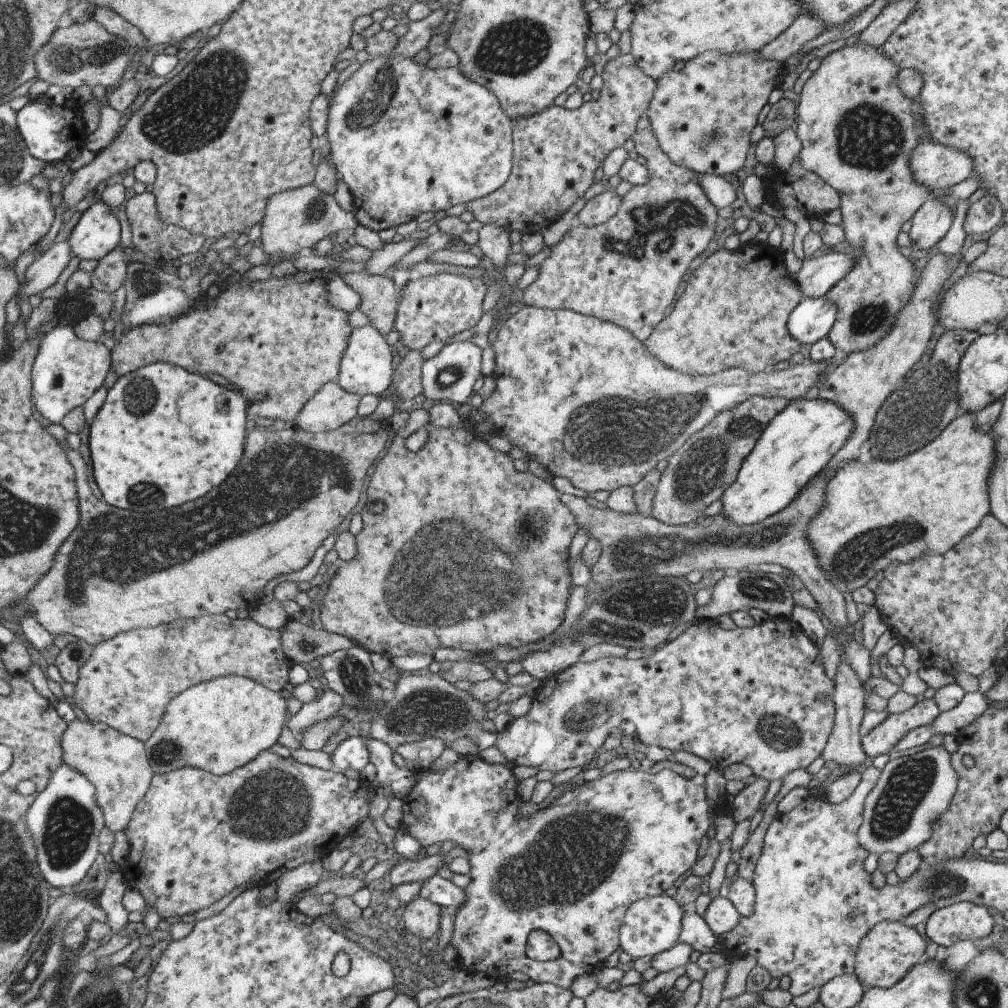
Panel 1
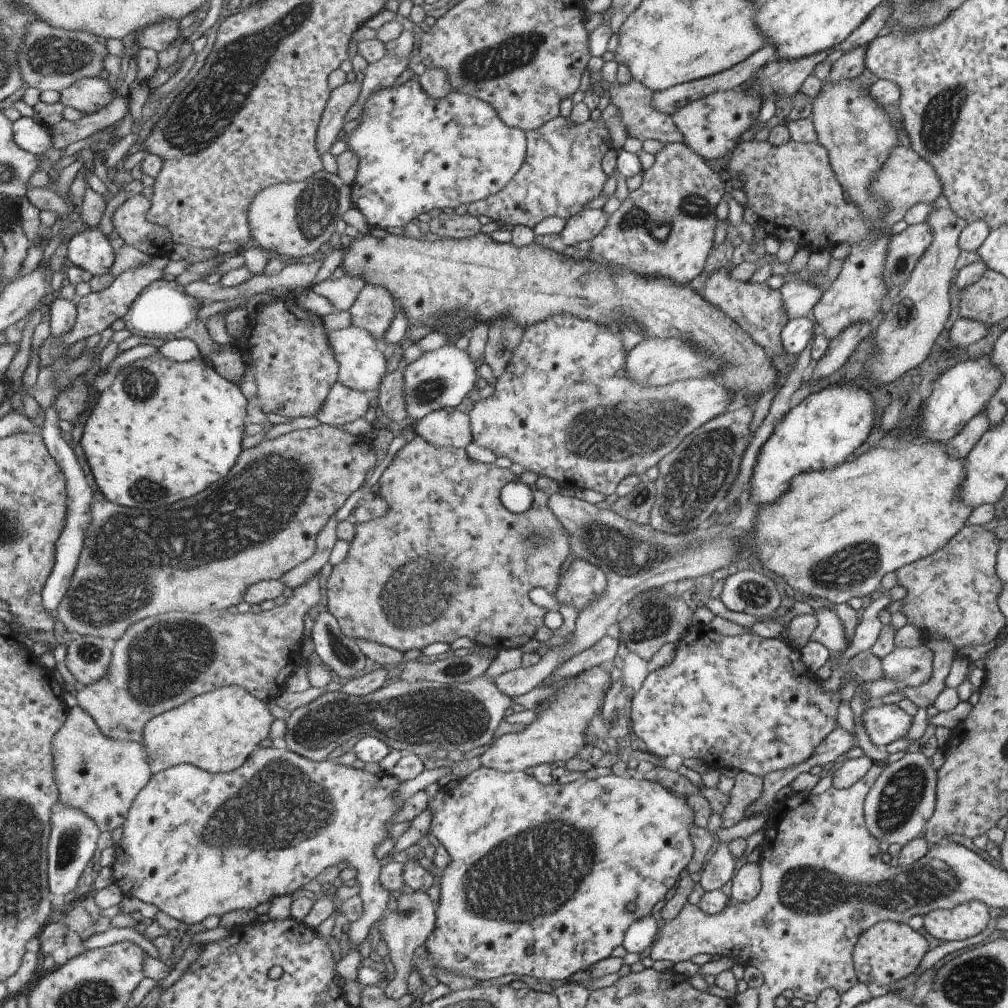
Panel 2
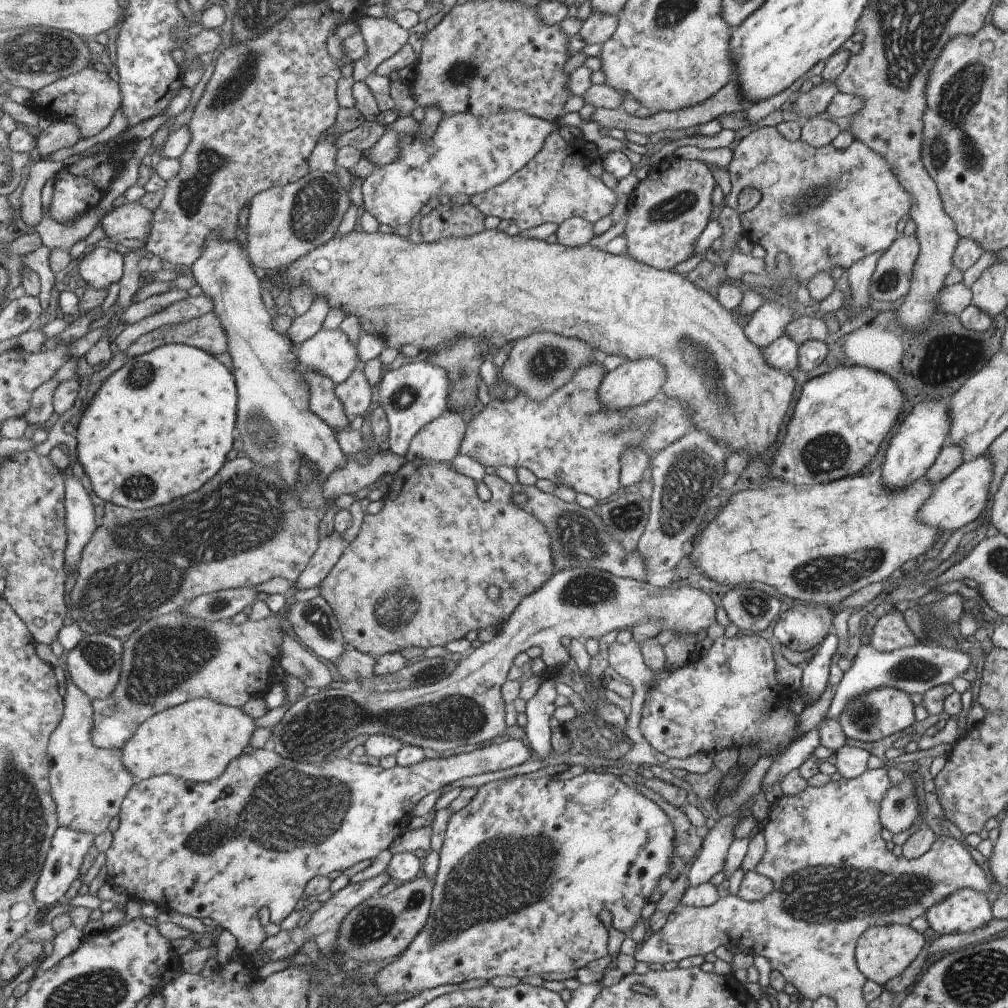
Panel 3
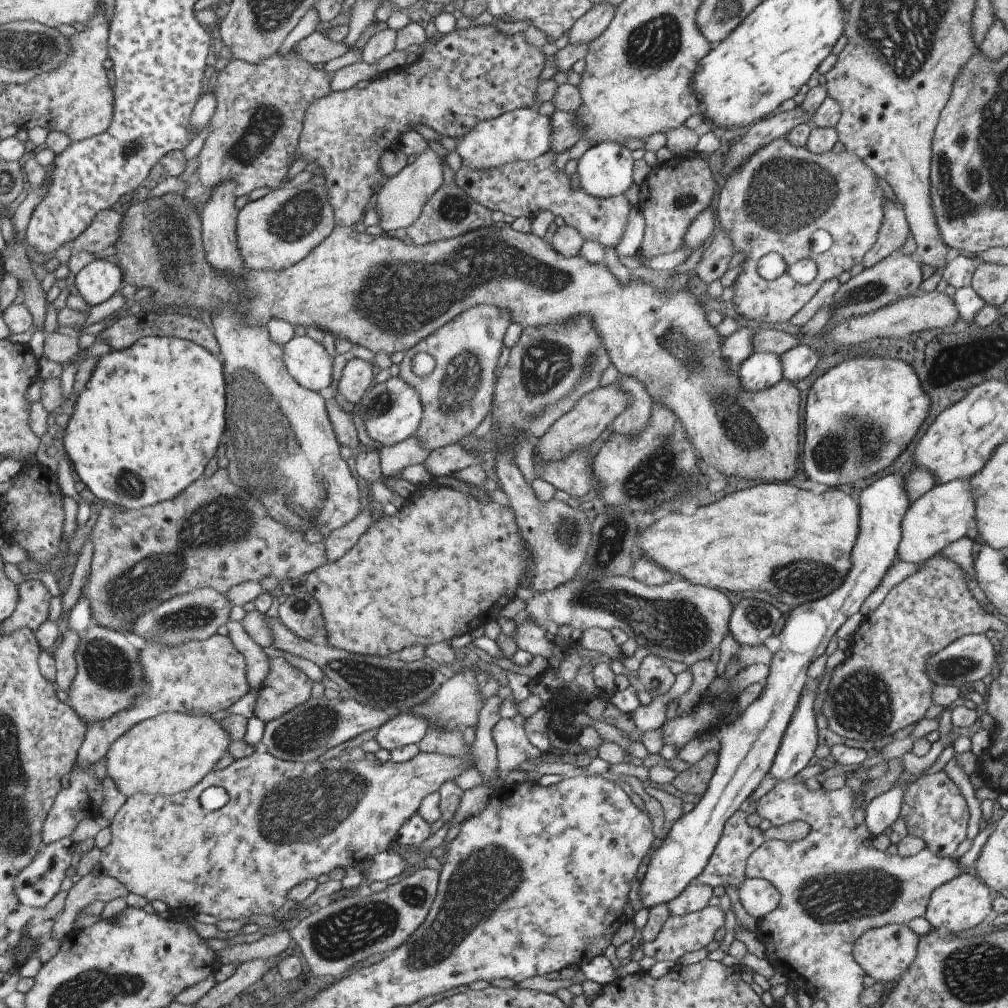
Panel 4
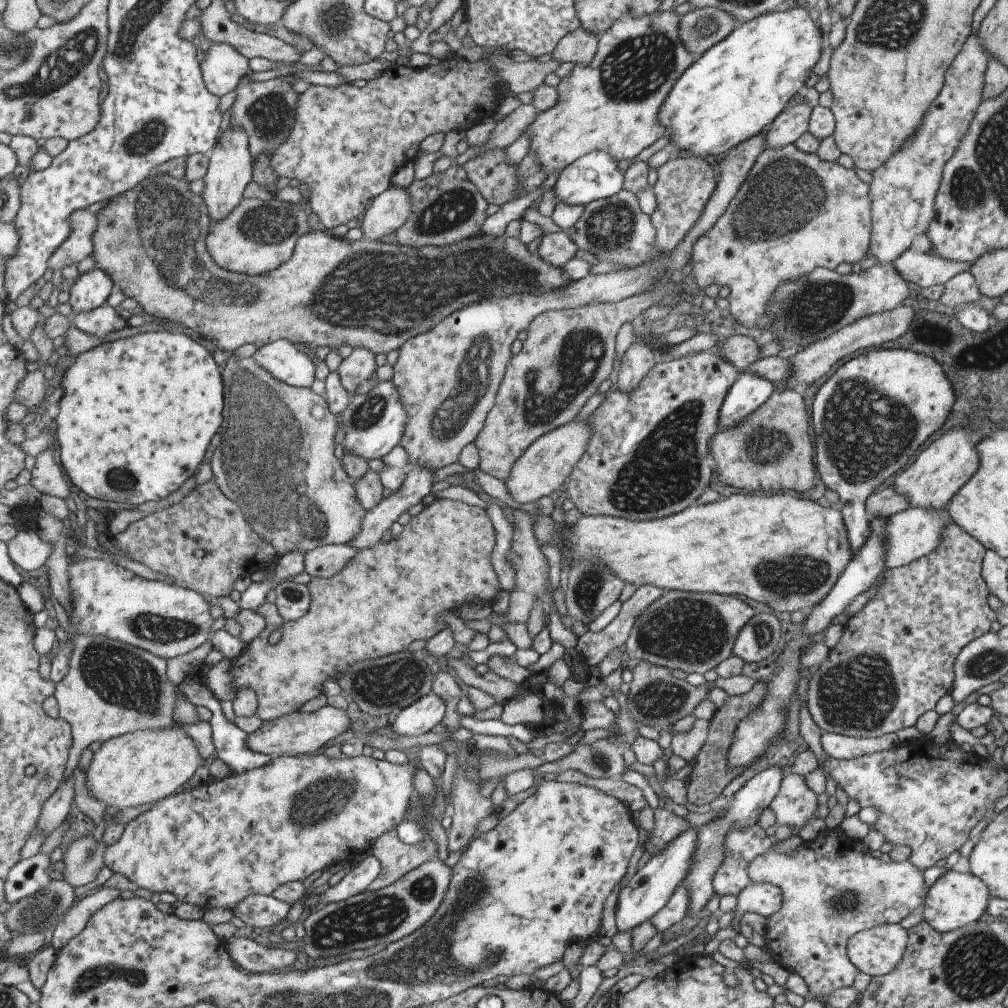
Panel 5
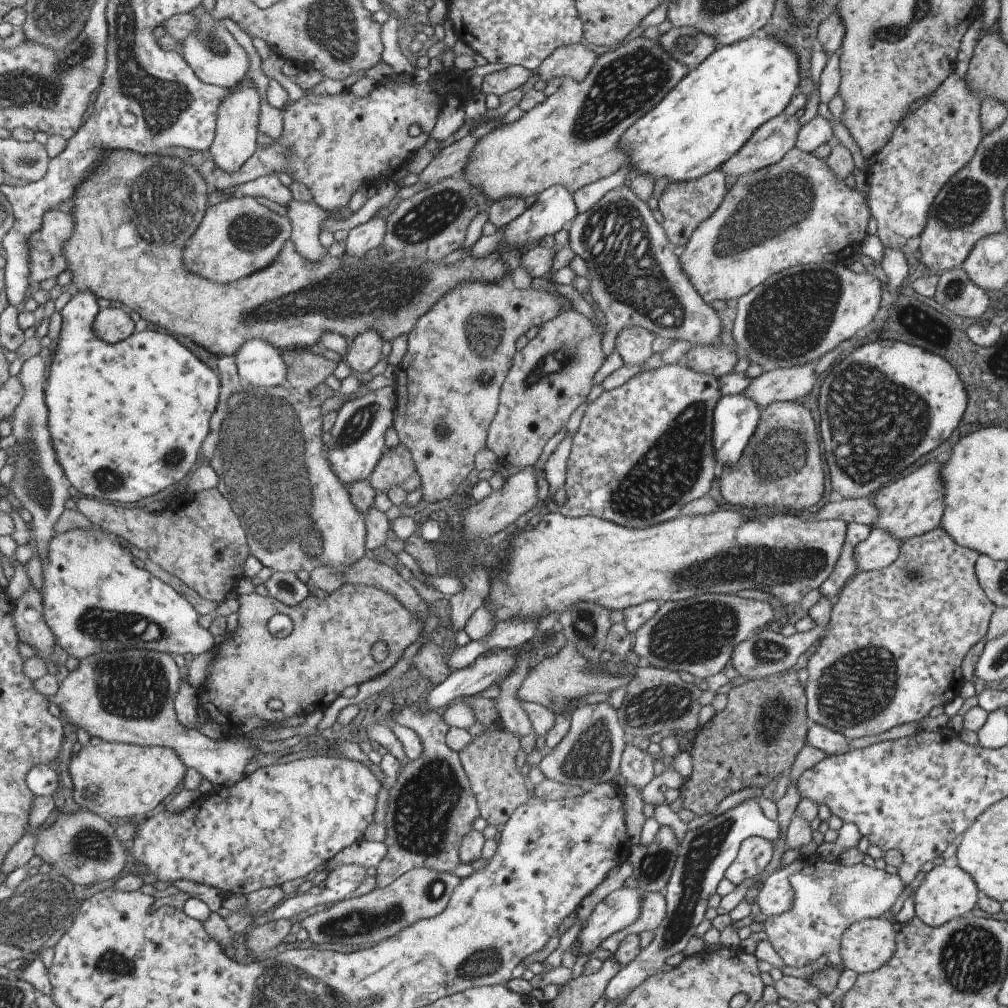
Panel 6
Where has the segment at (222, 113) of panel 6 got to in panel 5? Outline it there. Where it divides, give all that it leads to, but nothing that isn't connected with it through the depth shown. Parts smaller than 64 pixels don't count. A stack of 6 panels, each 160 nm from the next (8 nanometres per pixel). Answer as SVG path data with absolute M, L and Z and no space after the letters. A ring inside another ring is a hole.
M228 127L223 130L214 149L203 183L205 184L201 198L205 204L210 222L226 217L232 209L236 209L242 201L242 192L251 181L252 160L248 150L248 137L240 127Z

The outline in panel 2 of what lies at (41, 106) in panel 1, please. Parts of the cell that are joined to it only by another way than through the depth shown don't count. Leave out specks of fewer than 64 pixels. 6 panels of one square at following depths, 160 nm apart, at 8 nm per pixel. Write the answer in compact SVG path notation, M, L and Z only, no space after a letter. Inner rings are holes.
M32 116L21 117L14 122L16 144L33 154L43 154L52 146L49 126L37 122Z

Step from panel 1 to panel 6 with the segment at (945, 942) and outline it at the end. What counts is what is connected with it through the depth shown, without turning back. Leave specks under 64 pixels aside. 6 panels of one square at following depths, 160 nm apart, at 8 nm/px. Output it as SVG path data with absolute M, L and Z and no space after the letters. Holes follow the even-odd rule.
M935 866L923 876L919 886L915 888L913 908L915 917L929 927L939 927L955 918L967 915L979 900L979 890L973 878L959 868L959 866Z

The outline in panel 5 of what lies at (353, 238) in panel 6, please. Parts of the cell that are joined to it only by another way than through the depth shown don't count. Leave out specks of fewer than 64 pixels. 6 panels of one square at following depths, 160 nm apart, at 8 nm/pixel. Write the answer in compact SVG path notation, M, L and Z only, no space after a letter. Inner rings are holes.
M405 188L386 189L370 202L359 218L362 239L379 241L393 233L407 219L409 212L410 199Z

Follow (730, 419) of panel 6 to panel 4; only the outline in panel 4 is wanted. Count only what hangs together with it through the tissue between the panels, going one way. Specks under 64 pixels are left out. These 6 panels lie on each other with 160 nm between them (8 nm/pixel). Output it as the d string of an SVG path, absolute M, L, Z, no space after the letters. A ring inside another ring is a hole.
M751 353L739 366L737 376L742 388L750 393L765 390L782 379L781 359L773 353Z

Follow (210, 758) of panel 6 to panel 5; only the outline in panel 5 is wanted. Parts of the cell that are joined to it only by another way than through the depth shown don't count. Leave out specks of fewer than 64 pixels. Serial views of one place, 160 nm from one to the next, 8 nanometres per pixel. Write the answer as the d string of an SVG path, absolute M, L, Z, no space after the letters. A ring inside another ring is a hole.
M75 635L74 650L70 658L70 670L62 682L56 684L60 719L67 720L73 727L74 745L69 750L69 760L65 766L62 783L66 783L81 760L83 750L95 741L101 744L115 738L138 731L157 731L173 728L175 724L175 684L167 676L167 660L155 654L119 640L103 636ZM325 705L309 714L296 711L276 720L262 722L257 730L247 735L246 748L272 757L311 754L348 728L351 721L345 713L347 712Z

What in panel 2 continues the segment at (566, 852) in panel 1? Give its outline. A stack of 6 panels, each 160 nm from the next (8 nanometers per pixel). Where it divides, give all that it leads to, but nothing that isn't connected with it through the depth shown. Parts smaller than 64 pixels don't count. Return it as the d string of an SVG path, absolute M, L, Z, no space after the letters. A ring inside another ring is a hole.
M483 765L459 778L447 791L439 789L435 798L428 798L426 809L433 812L428 830L447 851L449 863L439 870L440 889L434 911L436 921L432 934L423 944L427 954L431 956L432 966L439 966L457 976L467 976L479 981L497 978L503 974L527 974L539 980L567 980L568 976L577 970L589 969L591 965L607 958L615 946L622 944L622 936L627 927L640 918L649 916L653 904L663 898L667 890L678 881L679 872L688 866L693 850L690 841L690 828L693 823L686 799L679 800L674 792L668 791L662 784L645 778L638 781L635 777L606 775L563 784L555 781L541 784L523 771L504 773ZM628 902L635 902L636 908L633 912L625 910L625 904ZM527 946L531 946L531 954L525 954Z

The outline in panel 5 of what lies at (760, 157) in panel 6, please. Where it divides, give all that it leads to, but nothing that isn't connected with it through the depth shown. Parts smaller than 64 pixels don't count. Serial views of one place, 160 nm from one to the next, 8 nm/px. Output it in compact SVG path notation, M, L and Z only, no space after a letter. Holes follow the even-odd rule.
M805 100L797 105L786 105L766 127L765 146L768 148L783 148L793 145L806 131L812 108Z

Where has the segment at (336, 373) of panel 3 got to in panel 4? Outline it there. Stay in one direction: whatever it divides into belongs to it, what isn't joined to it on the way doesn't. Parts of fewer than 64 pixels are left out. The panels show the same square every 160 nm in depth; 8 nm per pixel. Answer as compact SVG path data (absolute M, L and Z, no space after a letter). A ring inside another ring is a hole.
M307 335L293 336L282 346L285 370L299 386L312 391L330 385L332 358L322 344Z

